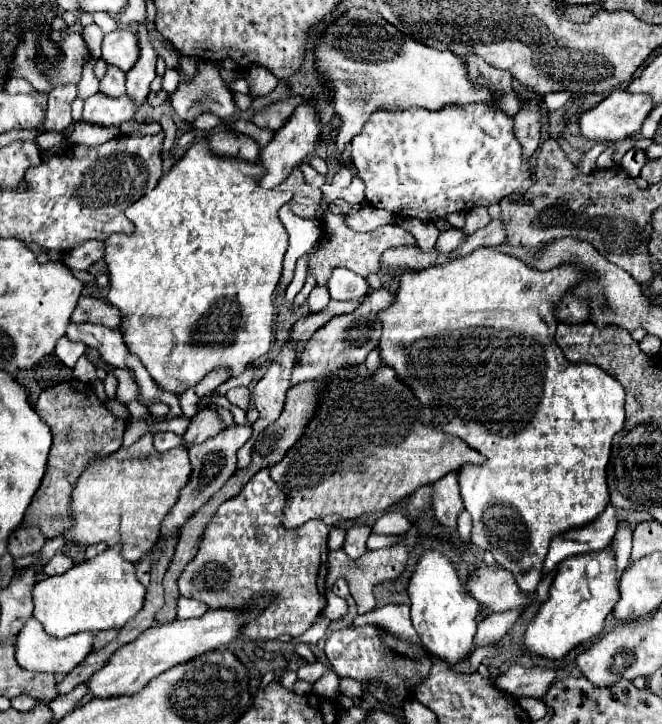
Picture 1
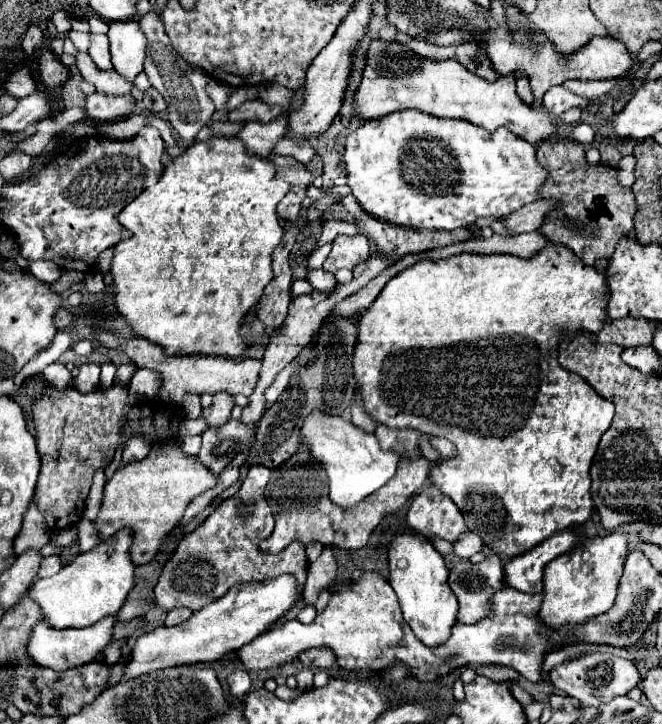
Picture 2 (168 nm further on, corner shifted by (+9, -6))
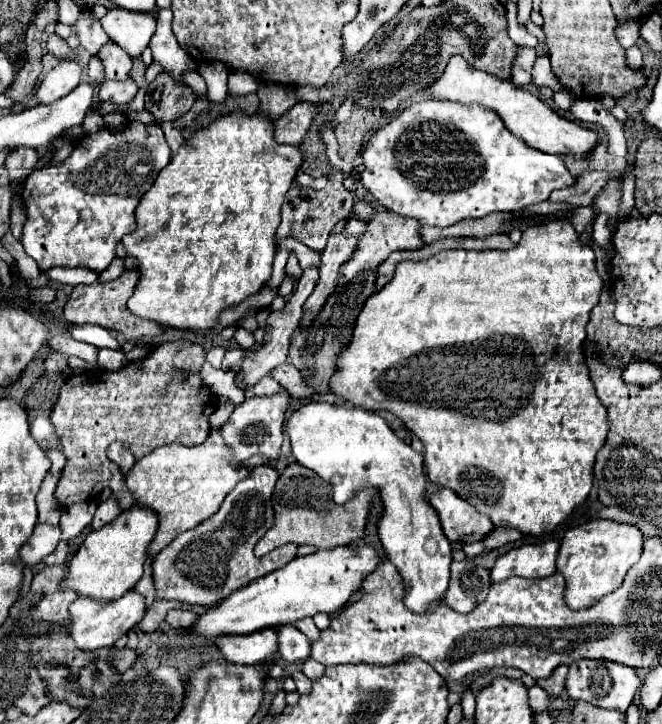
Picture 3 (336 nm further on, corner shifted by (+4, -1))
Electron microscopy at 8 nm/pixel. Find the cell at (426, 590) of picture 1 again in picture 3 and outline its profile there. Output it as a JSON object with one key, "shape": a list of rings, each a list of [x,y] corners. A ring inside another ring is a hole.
{"shape":[[[308,403],[296,409],[284,425],[294,459],[332,485],[337,504],[343,505],[360,492],[366,481],[380,491],[384,513],[378,521],[378,535],[388,561],[392,561],[404,577],[404,603],[416,613],[428,611],[430,601],[442,599],[448,589],[452,547],[426,495],[422,453],[416,453],[396,437],[380,415],[362,407]]]}

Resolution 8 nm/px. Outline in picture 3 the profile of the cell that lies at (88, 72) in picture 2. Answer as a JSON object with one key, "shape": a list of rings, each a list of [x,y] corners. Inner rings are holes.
{"shape":[[[108,41],[98,55],[102,57],[106,79],[128,79],[132,69],[132,59],[122,47],[118,47],[114,41]]]}

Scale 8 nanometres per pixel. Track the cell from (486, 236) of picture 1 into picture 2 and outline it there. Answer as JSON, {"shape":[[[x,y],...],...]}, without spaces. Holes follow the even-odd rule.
{"shape":[[[535,200],[523,208],[519,208],[517,212],[511,212],[509,216],[503,218],[503,224],[507,228],[509,234],[525,234],[525,232],[533,232],[541,226],[547,210],[553,206],[555,202],[543,202],[543,200]]]}

